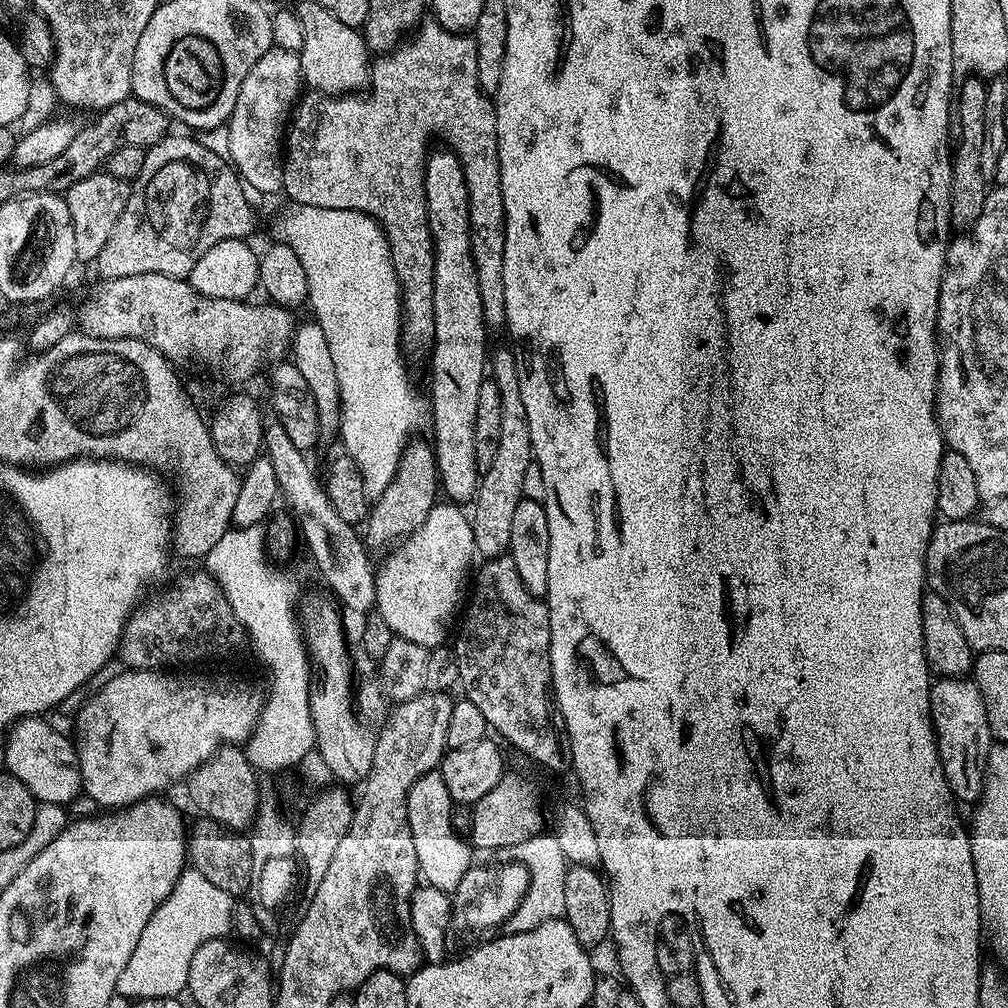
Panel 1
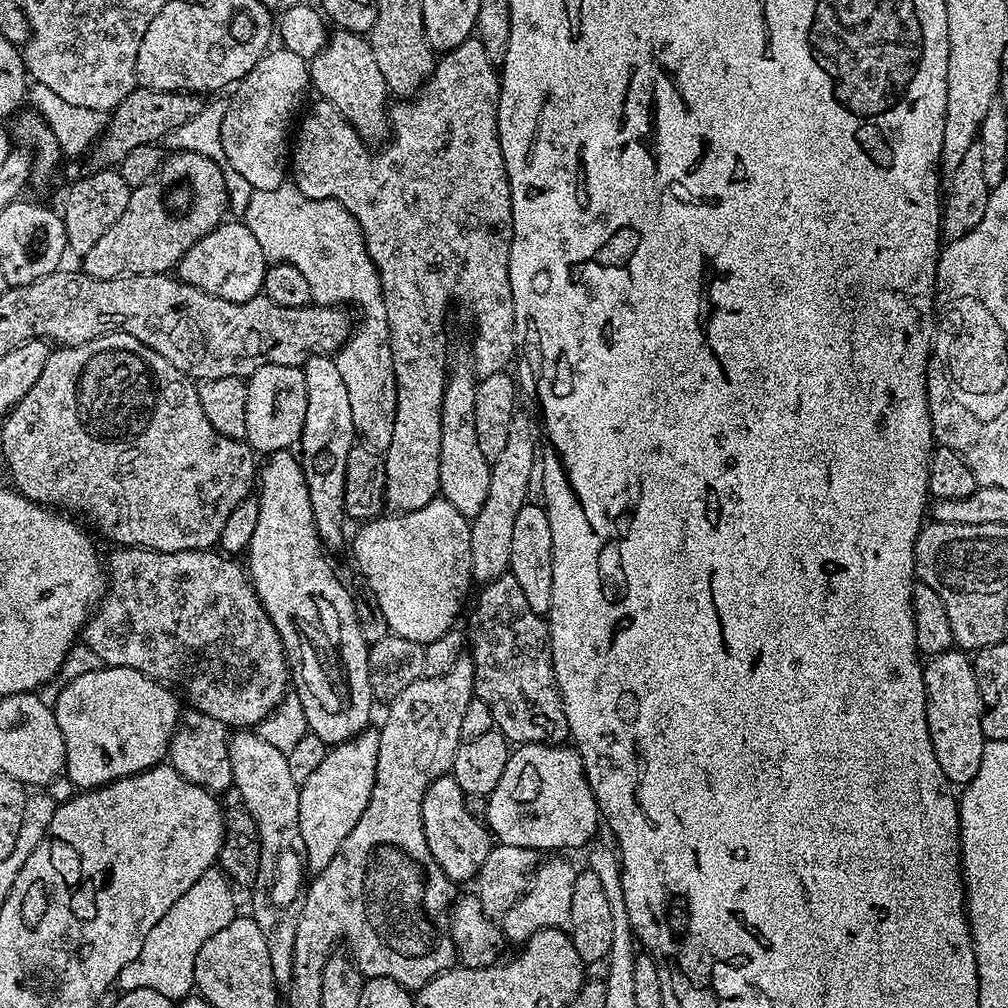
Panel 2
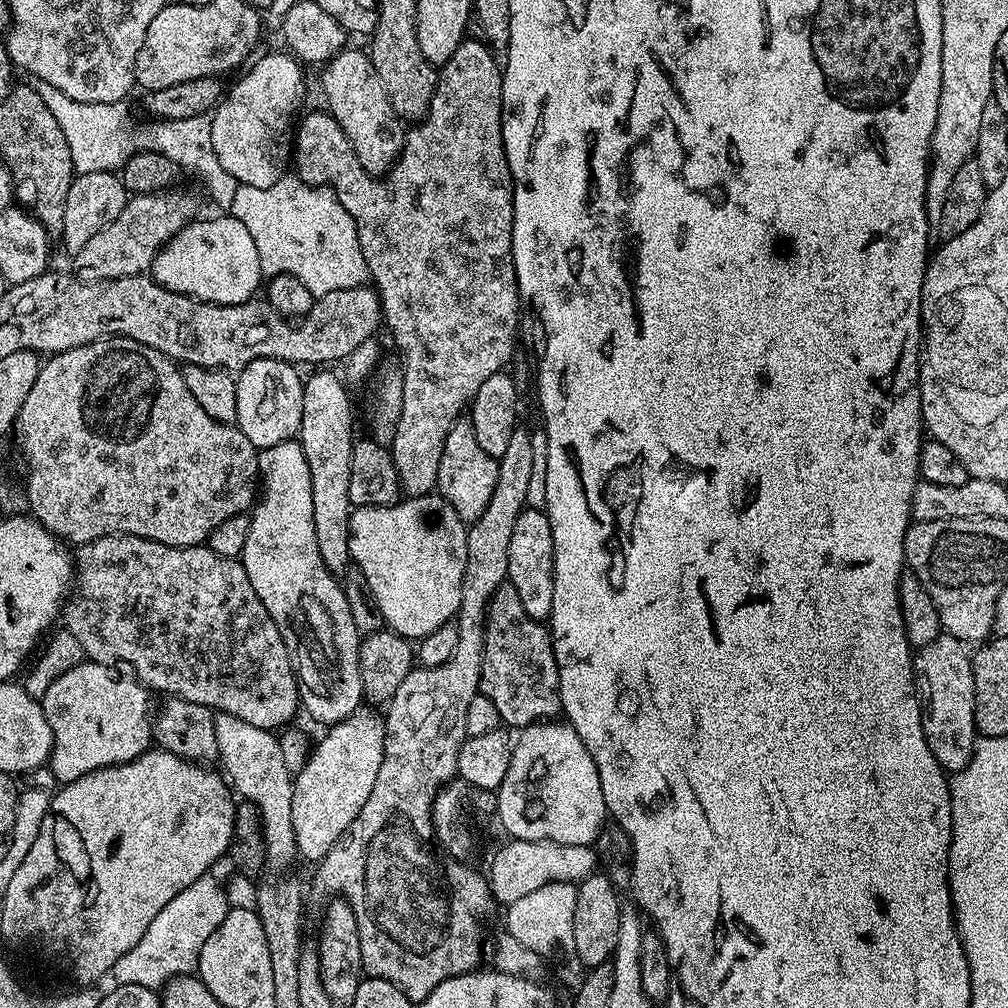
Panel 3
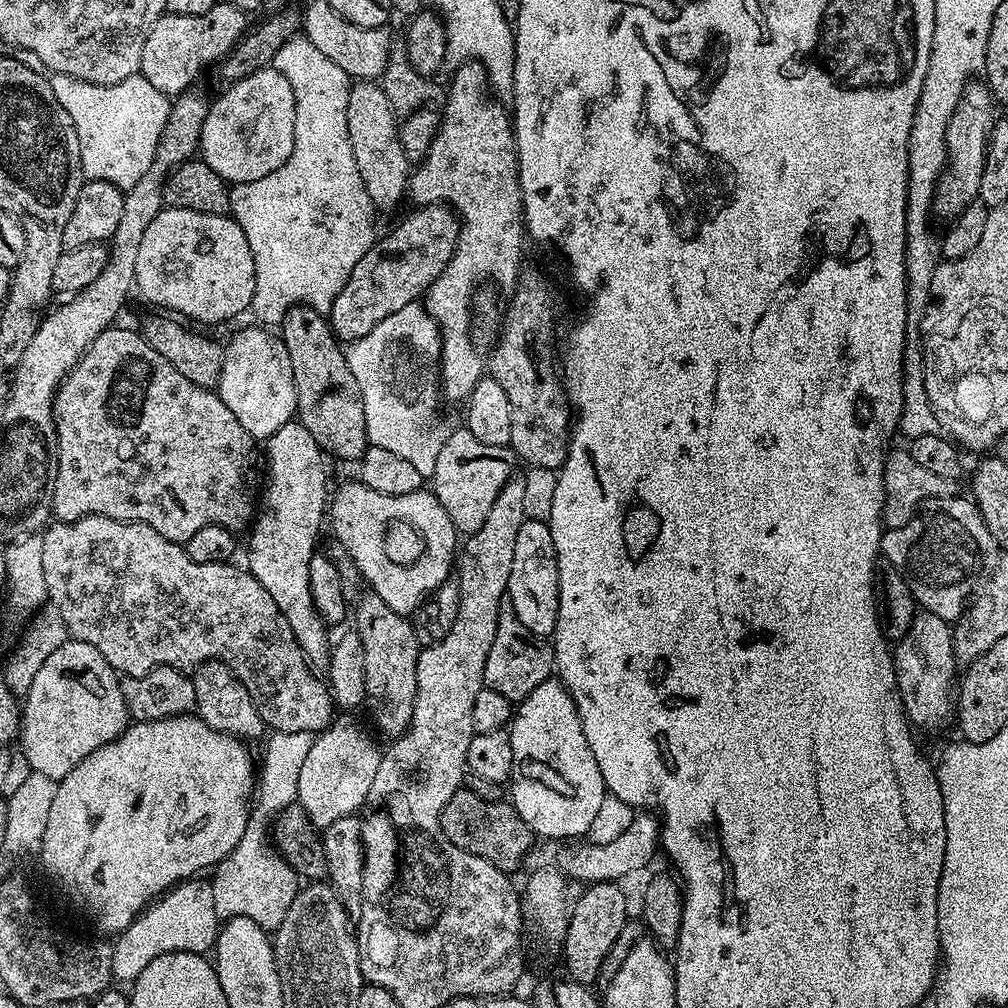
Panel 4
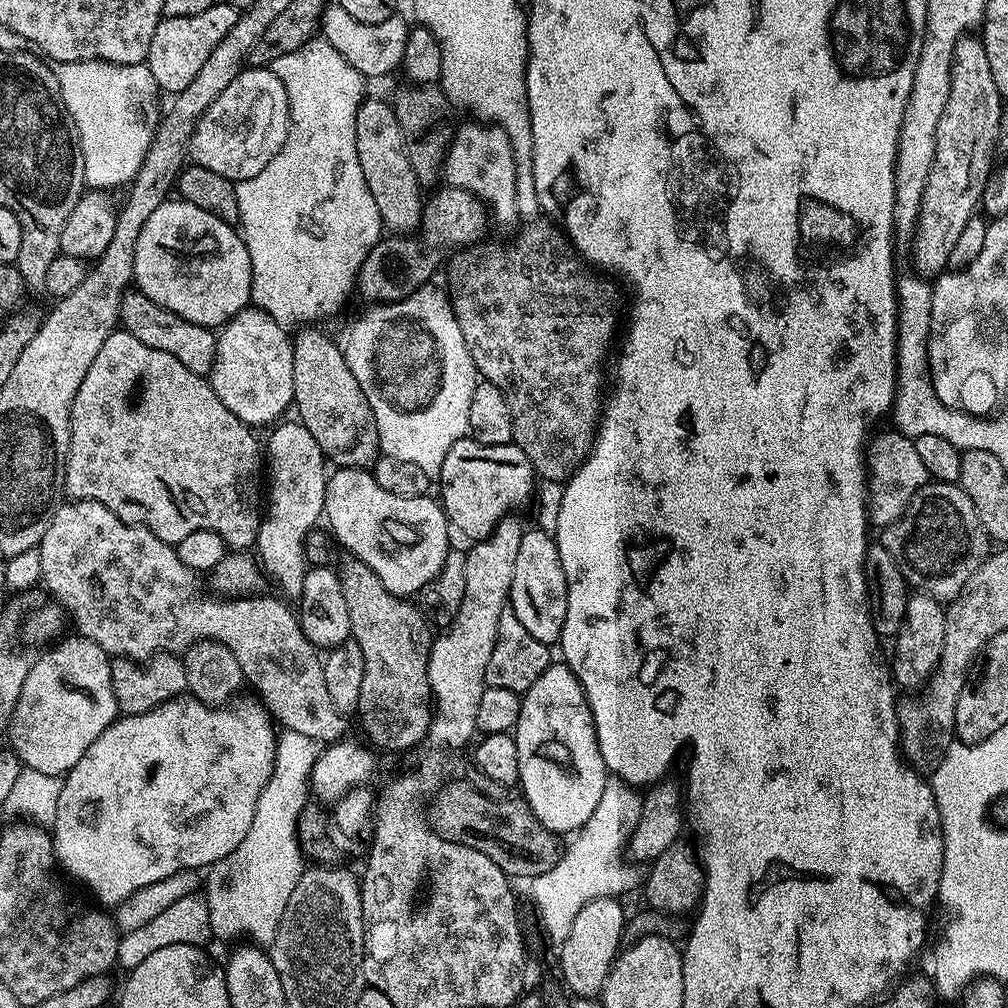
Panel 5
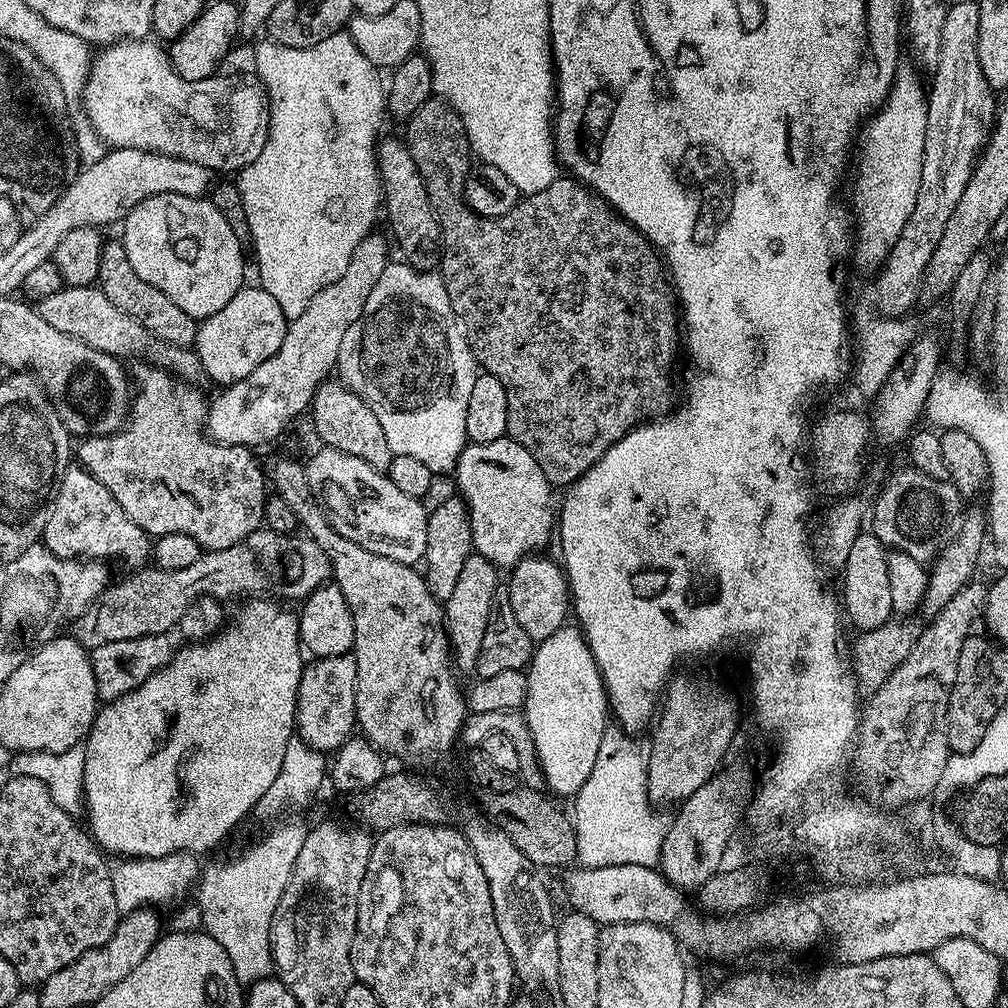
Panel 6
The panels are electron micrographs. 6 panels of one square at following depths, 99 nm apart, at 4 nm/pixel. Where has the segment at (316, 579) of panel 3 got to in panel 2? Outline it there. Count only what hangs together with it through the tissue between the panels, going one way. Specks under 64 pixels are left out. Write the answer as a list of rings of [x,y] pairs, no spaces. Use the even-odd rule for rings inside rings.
[[[304,520],[304,524],[280,524],[280,528],[268,528],[268,532],[276,532],[276,540],[280,540],[280,560],[260,560],[260,556],[268,556],[268,548],[260,552],[260,548],[256,548],[256,540],[250,538],[246,549],[247,571],[255,595],[262,603],[272,627],[276,629],[277,637],[282,641],[283,651],[292,652],[296,676],[301,680],[300,705],[306,714],[308,731],[318,734],[325,746],[353,741],[369,727],[368,719],[372,716],[372,704],[374,705],[368,673],[370,644],[367,639],[364,641],[364,632],[356,617],[356,604],[352,601],[347,586],[336,577],[324,558],[314,520]]]

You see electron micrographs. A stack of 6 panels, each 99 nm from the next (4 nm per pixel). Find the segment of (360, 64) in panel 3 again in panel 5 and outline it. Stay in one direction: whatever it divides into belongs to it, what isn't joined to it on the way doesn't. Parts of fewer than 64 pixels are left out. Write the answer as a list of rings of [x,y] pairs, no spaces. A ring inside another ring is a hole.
[[[367,99],[356,115],[356,145],[358,160],[362,162],[362,174],[366,174],[366,186],[378,202],[381,225],[404,238],[407,232],[421,227],[424,219],[425,197],[421,178],[408,157],[409,145],[402,134],[402,126],[396,117],[396,109],[384,100]],[[408,147],[408,148],[407,148]],[[413,166],[413,168],[412,168]]]

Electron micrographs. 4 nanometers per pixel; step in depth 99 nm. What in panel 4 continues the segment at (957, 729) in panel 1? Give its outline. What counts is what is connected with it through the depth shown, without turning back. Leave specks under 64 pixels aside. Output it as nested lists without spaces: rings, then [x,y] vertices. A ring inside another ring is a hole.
[[[921,611],[912,628],[894,648],[896,684],[904,699],[904,712],[917,729],[936,732],[939,728],[953,727],[958,712],[958,661],[951,623],[934,614]]]

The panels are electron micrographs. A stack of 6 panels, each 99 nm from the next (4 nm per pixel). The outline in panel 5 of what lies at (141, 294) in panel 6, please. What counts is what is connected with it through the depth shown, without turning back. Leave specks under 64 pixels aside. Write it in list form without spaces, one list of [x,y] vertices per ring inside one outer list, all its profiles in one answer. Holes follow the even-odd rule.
[[[139,290],[125,291],[121,297],[119,323],[123,331],[134,334],[138,342],[146,342],[146,346],[154,350],[166,350],[166,354],[174,354],[174,358],[178,358],[178,362],[182,362],[186,370],[202,377],[207,377],[211,373],[217,337],[213,329],[186,322],[186,318],[158,306],[158,302],[146,298],[146,294]]]

